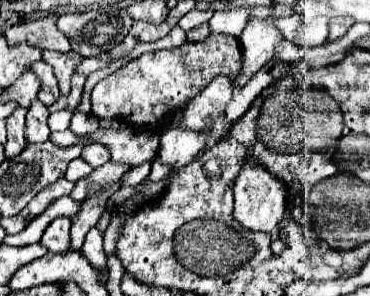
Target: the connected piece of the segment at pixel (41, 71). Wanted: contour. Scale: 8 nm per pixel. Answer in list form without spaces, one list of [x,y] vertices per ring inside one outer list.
[[[39,61],[31,67],[31,71],[39,77],[41,81],[41,91],[39,91],[39,101],[43,105],[51,105],[53,101],[57,101],[59,97],[59,87],[57,87],[57,79],[53,75],[53,71],[49,69],[49,65],[45,65],[45,61]]]

